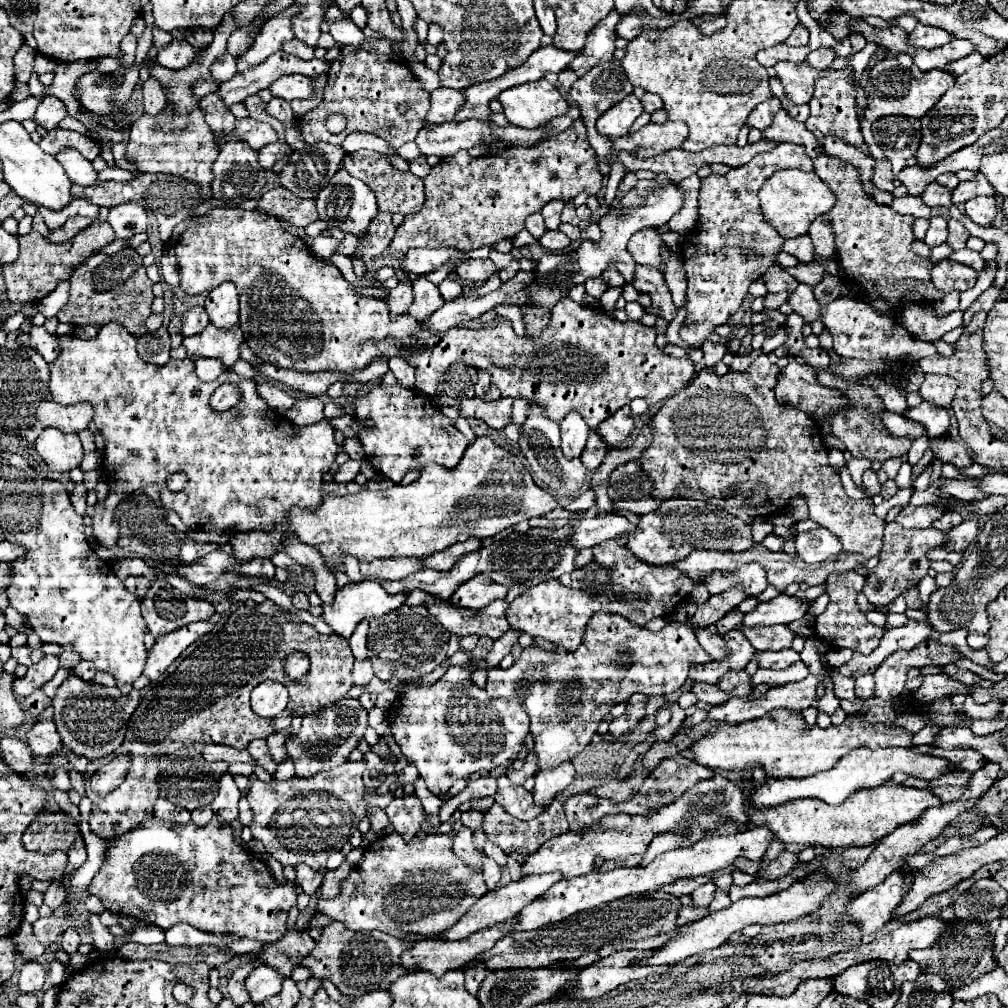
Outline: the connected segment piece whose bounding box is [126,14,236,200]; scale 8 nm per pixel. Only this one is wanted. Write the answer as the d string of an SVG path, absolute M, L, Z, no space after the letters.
M230 14L224 16L222 24L214 32L214 42L204 50L198 60L194 60L184 70L168 70L160 64L154 64L150 70L150 76L154 76L168 98L168 104L164 112L158 116L142 114L130 130L130 139L126 148L126 156L138 166L140 172L150 174L174 174L180 178L186 178L200 186L200 200L210 200L212 190L212 160L216 160L216 144L210 126L204 122L204 112L200 112L200 100L192 96L192 84L198 78L210 78L210 64L216 60L216 56L222 56L226 52L226 40L234 32L234 18Z

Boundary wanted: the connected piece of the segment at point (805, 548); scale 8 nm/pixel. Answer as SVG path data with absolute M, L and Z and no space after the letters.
M826 528L799 533L796 537L796 547L798 556L808 564L832 560L832 556L838 556L842 552L840 542Z

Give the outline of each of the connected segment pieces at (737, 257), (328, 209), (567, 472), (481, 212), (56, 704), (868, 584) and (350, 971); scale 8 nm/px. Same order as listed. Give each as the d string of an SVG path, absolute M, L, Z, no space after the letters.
M782 142L772 152L758 154L748 164L732 168L726 176L710 174L702 178L698 222L688 232L686 242L680 242L682 264L688 278L686 318L680 328L680 338L684 342L704 342L716 326L726 324L746 298L748 286L758 280L782 252L784 238L764 220L758 204L758 190L768 176L784 168L812 170L812 160L802 146Z
M340 168L340 172L336 172L336 176L330 180L330 184L318 194L316 208L318 208L320 220L326 222L328 228L338 228L338 230L342 230L346 234L354 234L358 238L362 238L368 232L370 222L378 214L374 192L362 180L356 180L354 176L344 172L344 168Z
M530 404L530 416L528 420L522 424L524 432L520 438L520 450L524 454L524 458L528 460L530 468L532 468L532 478L538 486L544 486L544 490L548 494L552 494L554 498L570 498L574 496L582 486L584 486L584 466L580 464L580 460L566 460L566 456L560 452L560 428L556 422L548 420L546 416L542 416L542 408L538 404Z
M578 118L564 132L548 138L540 148L506 148L504 154L472 158L466 150L440 160L424 178L426 202L422 210L404 216L390 248L398 254L410 248L460 248L494 246L524 230L524 220L540 212L550 200L570 202L580 192L596 194L602 186L598 158Z
M70 672L70 676L60 684L52 700L54 720L64 746L70 748L72 754L84 756L88 760L98 760L116 752L126 734L126 720L130 720L138 704L140 704L138 690L132 690L128 696L124 696L118 688L88 684L82 678L74 676L74 672Z
M896 522L886 524L884 546L882 546L882 552L880 552L880 562L874 568L874 572L868 574L862 592L876 606L890 604L902 592L906 592L908 588L916 588L920 584L920 580L926 576L926 572L930 568L930 560L926 558L926 554L932 548L946 546L946 544L950 544L950 538L944 536L944 532L938 532L936 528L906 530L906 528L900 528Z
M332 922L322 929L322 938L316 948L302 960L314 978L330 980L346 996L362 996L374 990L390 990L390 986L406 974L400 964L404 950L412 948L412 940L400 940L380 930L374 932L352 932L340 922Z

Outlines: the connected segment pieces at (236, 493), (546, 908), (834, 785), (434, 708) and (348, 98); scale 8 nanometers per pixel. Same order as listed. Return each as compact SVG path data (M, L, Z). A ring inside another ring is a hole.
M110 322L110 324L104 324L102 330L98 332L96 338L92 340L80 340L78 336L60 336L58 338L58 358L48 364L50 366L50 382L48 382L48 390L52 394L52 400L58 402L58 404L70 404L70 402L90 402L92 408L94 408L94 422L98 426L98 430L104 434L106 438L106 448L104 448L104 470L102 470L102 478L106 474L106 482L110 484L110 494L104 502L98 502L96 504L96 514L92 516L92 530L94 530L94 536L98 540L98 544L102 548L112 548L116 546L118 538L120 538L120 530L118 530L118 522L116 522L116 506L128 496L128 494L134 494L136 490L148 486L148 484L164 484L166 482L166 476L170 476L170 472L182 472L188 476L188 482L186 482L186 488L180 490L180 492L170 492L168 488L162 488L162 496L166 498L166 504L164 506L170 506L174 508L174 512L182 518L182 522L186 522L186 526L190 530L198 530L198 532L212 532L216 528L222 528L226 532L242 532L242 530L252 530L252 528L272 528L272 524L276 524L276 520L280 520L280 516L284 516L284 512L288 512L288 508L292 506L298 506L298 508L316 508L316 504L320 504L322 500L322 474L328 472L330 464L334 462L336 458L336 452L342 450L342 446L336 444L334 436L332 436L332 426L328 420L322 420L318 424L310 424L310 426L296 426L292 422L288 422L282 414L278 414L276 410L272 410L256 392L256 382L254 380L246 380L246 378L240 378L238 374L234 372L224 372L222 376L218 376L218 380L214 382L200 382L200 378L196 376L194 372L194 362L192 360L170 360L166 366L152 366L152 364L144 364L144 360L140 360L140 356L136 354L136 338L120 324L116 322ZM224 380L232 380L240 390L242 390L242 402L240 406L232 408L232 410L226 410L224 414L216 414L210 410L208 406L208 400L212 396L212 392L224 384Z
M754 826L744 834L728 834L728 836L706 836L702 840L698 840L692 846L686 848L678 848L678 850L670 850L660 854L656 860L652 860L646 866L640 868L616 868L610 872L590 872L584 876L576 876L572 880L562 880L558 884L554 884L546 896L540 896L540 900L528 904L528 908L524 908L522 914L518 914L518 924L514 928L514 932L522 932L522 930L536 930L542 928L546 924L554 924L560 922L572 914L578 914L582 910L588 908L596 908L600 904L606 904L610 900L618 900L618 898L626 898L626 896L640 896L640 894L650 894L656 890L662 890L662 886L672 884L676 880L682 878L698 878L698 876L708 876L716 870L722 870L726 866L730 866L736 858L744 856L752 862L762 860L762 856L766 854L770 842L774 840L774 832L768 826Z
M856 748L852 750L852 754L844 756L840 760L840 764L836 764L832 770L814 774L814 776L806 776L800 780L768 780L766 784L754 788L748 798L752 800L752 804L756 808L768 808L768 806L778 806L796 798L820 798L826 804L842 804L842 800L846 800L848 794L860 790L860 788L872 788L872 786L880 786L886 780L890 780L896 772L904 772L922 780L934 780L940 778L948 772L958 770L956 764L946 762L944 758L936 758L932 754L922 754L918 750L906 750L906 748L878 748L878 750L870 750L870 748Z
M470 664L450 666L444 678L428 688L410 688L390 708L390 726L396 744L414 764L434 794L444 794L450 778L468 778L480 768L510 766L528 734L528 714L518 698L502 700L486 696L486 690L470 682Z
M340 46L340 56L332 62L332 68L328 72L322 104L308 110L296 124L306 144L320 140L342 144L350 132L370 132L384 138L394 148L400 148L408 140L416 138L418 130L422 128L424 112L428 112L428 104L430 94L420 88L420 82L412 76L402 58L378 56L368 52L364 46ZM398 104L406 104L408 112L400 114ZM332 112L340 112L348 120L346 130L340 134L330 134L326 130L326 118Z

